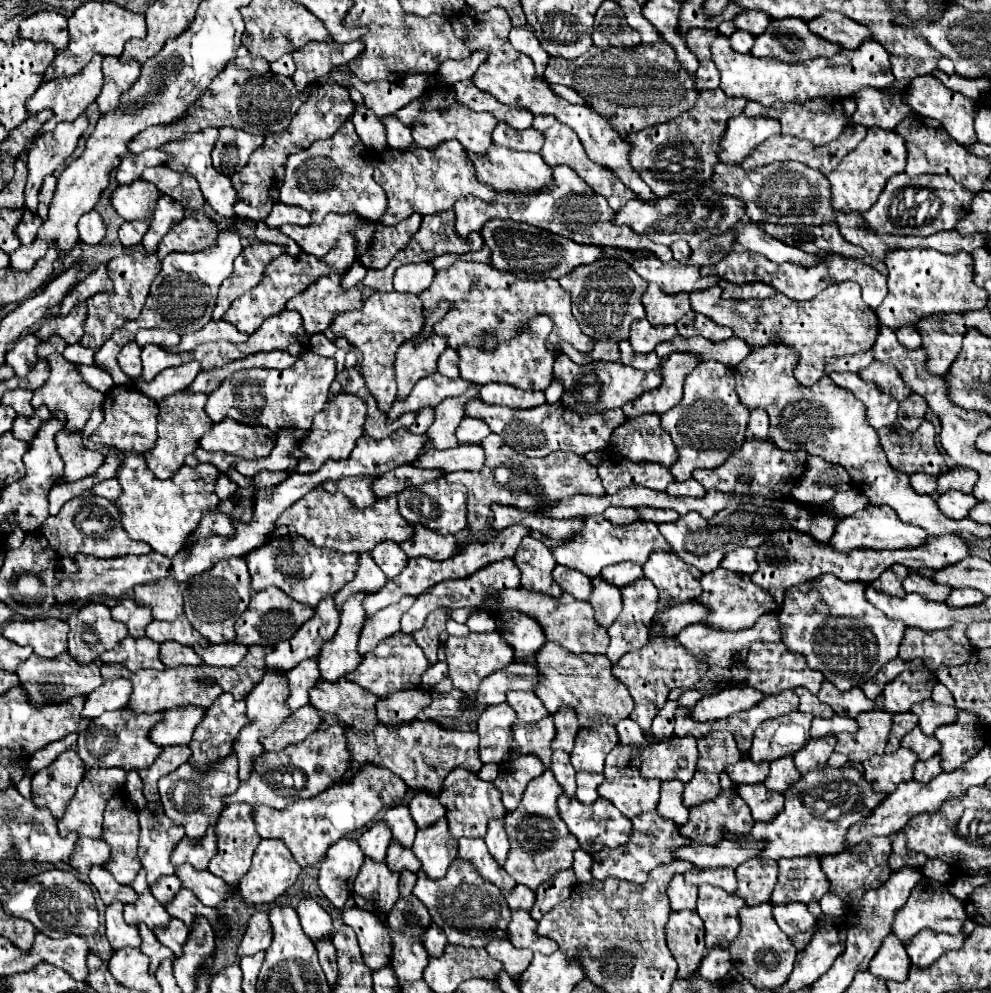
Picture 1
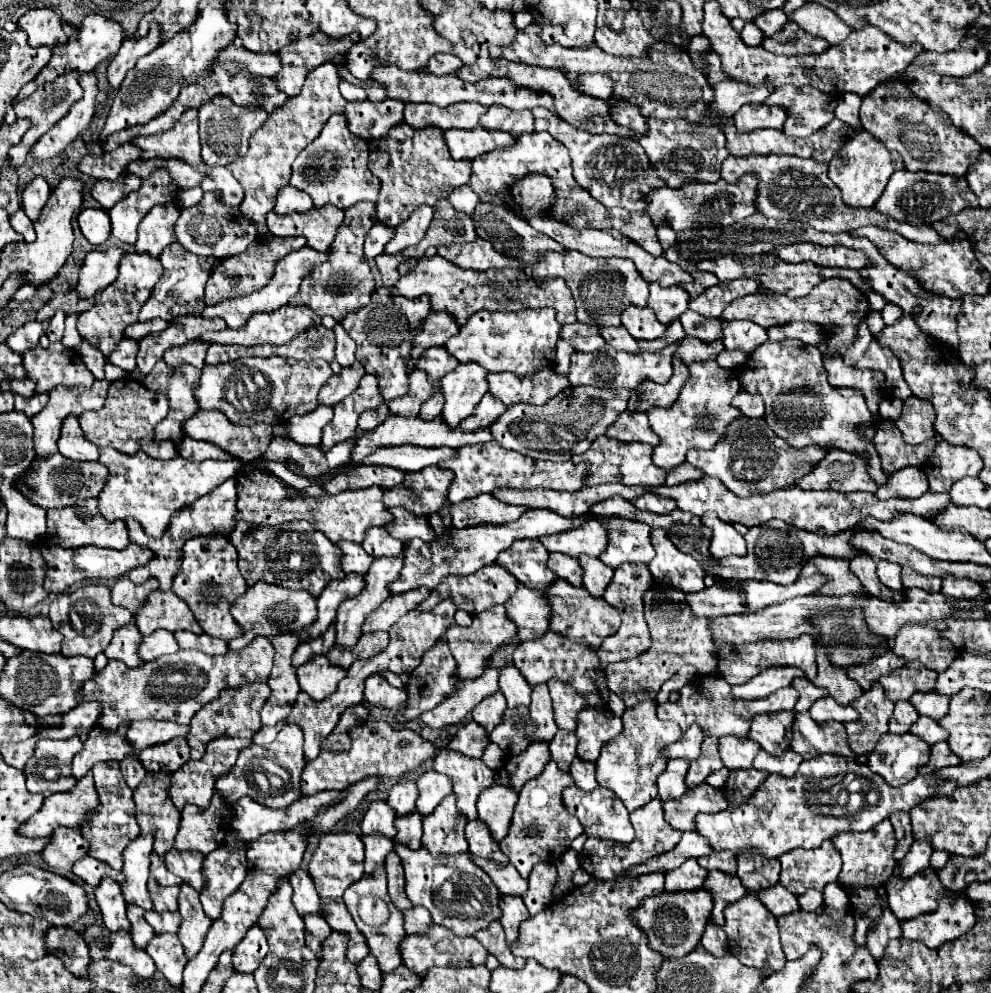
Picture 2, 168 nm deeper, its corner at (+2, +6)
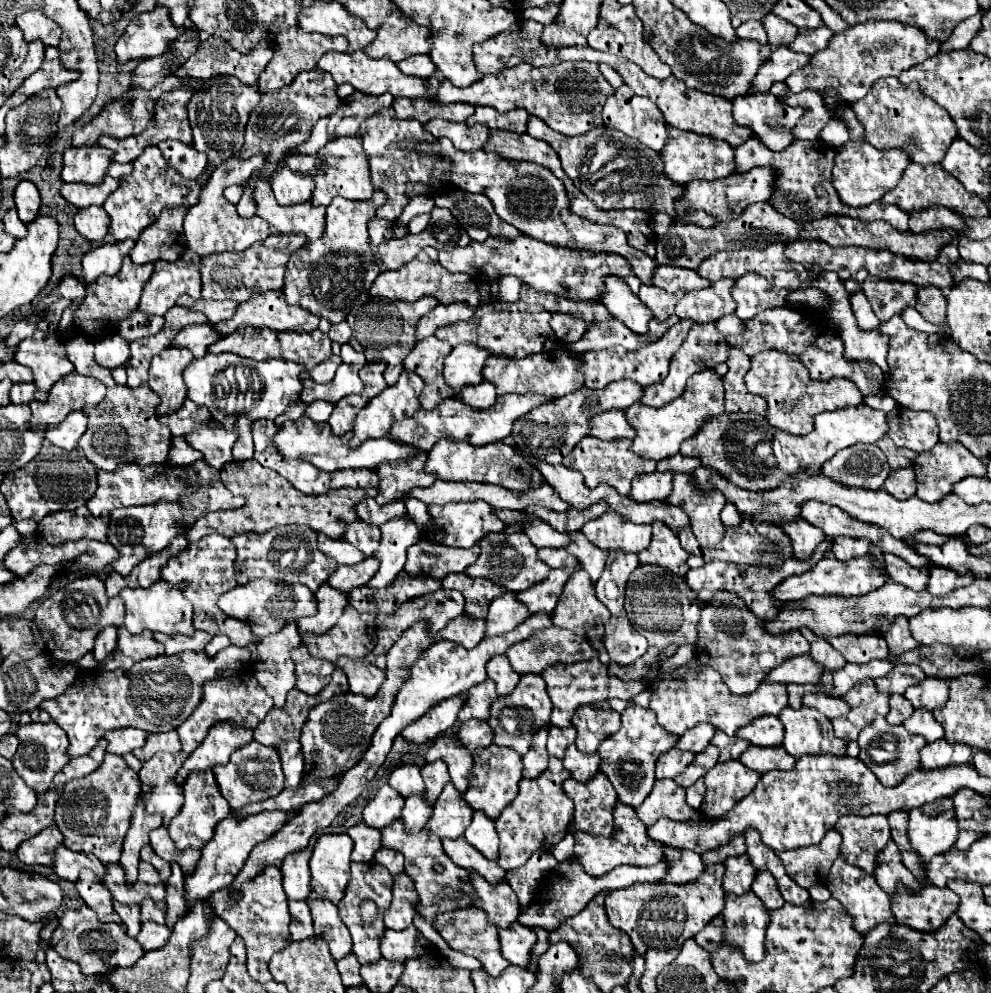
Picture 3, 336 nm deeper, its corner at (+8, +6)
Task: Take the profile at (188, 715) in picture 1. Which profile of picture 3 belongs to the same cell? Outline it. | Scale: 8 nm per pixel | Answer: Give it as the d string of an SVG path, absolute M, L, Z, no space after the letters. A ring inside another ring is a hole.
M128 728L128 730L112 730L108 734L104 734L104 738L108 740L108 748L106 752L116 754L116 756L124 756L140 746L144 746L146 740L146 732L136 730L136 728Z

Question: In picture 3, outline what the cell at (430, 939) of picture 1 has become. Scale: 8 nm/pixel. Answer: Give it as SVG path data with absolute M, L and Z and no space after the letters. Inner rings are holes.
M402 872L394 878L392 894L394 894L392 904L384 912L384 926L392 928L392 930L404 930L412 924L412 918L416 914L414 898L418 898L416 888L406 872Z

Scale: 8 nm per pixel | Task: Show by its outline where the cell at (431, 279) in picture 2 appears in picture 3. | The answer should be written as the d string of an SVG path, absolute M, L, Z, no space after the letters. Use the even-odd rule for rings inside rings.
M420 252L412 262L404 264L398 270L384 270L376 278L376 282L370 288L370 296L378 298L388 298L388 300L406 300L414 302L422 296L434 296L442 304L452 304L452 302L466 302L471 306L478 306L475 298L478 292L477 281L464 273L452 273L444 270L438 262L432 262L426 252Z

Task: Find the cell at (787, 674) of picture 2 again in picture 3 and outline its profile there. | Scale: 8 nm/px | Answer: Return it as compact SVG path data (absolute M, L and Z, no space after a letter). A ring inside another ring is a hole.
M800 654L772 670L766 680L780 684L816 684L824 666L812 660L810 654Z

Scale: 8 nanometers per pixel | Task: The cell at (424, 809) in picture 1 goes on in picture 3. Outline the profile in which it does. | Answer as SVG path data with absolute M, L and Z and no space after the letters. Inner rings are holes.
M436 760L422 766L422 778L426 784L426 798L428 804L434 804L442 792L442 788L450 782L450 774L444 760Z

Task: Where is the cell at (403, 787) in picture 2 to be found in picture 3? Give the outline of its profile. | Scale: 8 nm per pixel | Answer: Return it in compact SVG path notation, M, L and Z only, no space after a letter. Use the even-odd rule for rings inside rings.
M416 764L398 766L390 774L390 786L394 790L398 790L404 798L408 798L408 794L422 794L424 792L424 780L420 774L420 766L416 766Z

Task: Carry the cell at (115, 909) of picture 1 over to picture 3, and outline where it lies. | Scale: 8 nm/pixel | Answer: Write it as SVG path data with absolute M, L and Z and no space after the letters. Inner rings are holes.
M82 870L80 878L76 882L76 890L80 898L98 914L100 922L120 922L120 916L116 914L112 906L112 896L98 880L94 880L94 874L90 870Z

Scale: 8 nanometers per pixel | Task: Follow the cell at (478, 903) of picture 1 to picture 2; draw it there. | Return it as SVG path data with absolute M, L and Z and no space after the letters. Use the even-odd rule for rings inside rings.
M396 846L394 848L396 854L402 860L402 866L406 870L406 894L408 900L414 906L424 906L430 914L434 924L444 926L448 930L452 930L458 936L474 936L478 930L486 928L490 922L500 920L502 910L500 910L500 892L494 886L494 882L490 882L490 876L472 862L470 854L456 854L454 858L430 858L430 852L426 852L426 848L420 848L416 852L406 850L406 846Z

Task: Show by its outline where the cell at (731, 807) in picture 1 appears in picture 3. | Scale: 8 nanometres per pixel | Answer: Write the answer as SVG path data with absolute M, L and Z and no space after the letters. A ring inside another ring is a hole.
M656 780L648 798L634 810L646 826L650 826L662 816L678 822L686 822L692 814L696 814L696 810L688 808L686 804L684 788L676 786L674 780Z

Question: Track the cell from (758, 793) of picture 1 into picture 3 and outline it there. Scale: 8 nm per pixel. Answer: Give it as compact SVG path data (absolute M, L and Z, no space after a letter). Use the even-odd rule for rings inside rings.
M740 760L716 764L704 776L706 794L700 808L702 816L728 814L728 810L732 810L742 798L746 798L754 790L758 780L760 774L748 770Z

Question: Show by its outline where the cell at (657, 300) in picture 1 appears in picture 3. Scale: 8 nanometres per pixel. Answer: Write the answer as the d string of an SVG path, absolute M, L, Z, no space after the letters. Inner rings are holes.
M642 284L640 286L640 292L638 292L638 298L652 310L654 318L656 320L666 320L668 316L674 314L674 306L676 302L684 296L684 292L666 292L662 288L656 288L656 286L650 286L650 284Z

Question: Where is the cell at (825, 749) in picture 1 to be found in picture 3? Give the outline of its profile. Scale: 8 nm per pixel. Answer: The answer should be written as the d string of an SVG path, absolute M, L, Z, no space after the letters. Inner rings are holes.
M788 706L780 712L778 718L784 724L782 746L790 756L800 758L804 754L818 754L818 752L844 756L846 742L834 736L830 720L818 710L808 706L792 710Z

